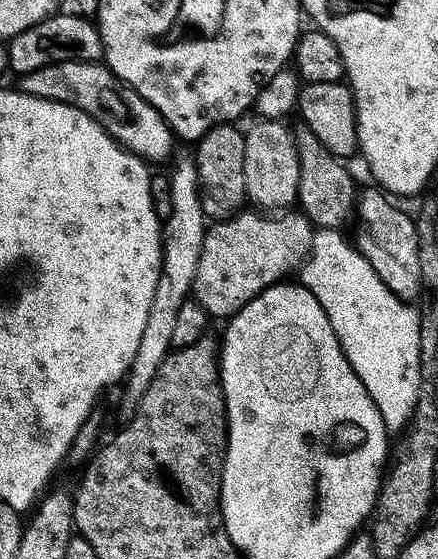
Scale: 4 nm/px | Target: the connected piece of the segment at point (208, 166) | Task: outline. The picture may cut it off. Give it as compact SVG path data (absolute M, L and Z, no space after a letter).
M222 123L209 133L205 133L194 144L193 158L197 169L197 181L199 182L199 196L201 197L201 209L205 209L208 220L218 221L221 219L231 219L244 210L248 202L247 190L245 189L245 134L238 131L235 123Z

